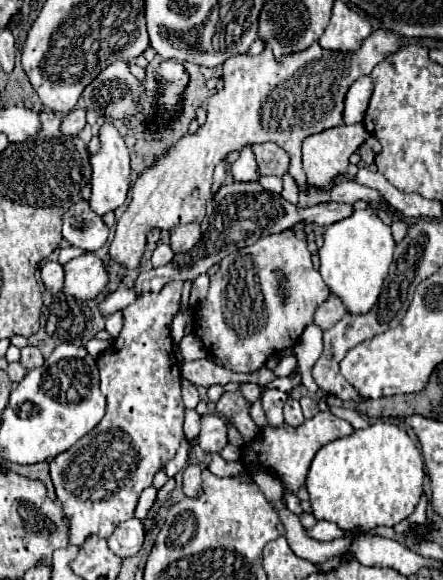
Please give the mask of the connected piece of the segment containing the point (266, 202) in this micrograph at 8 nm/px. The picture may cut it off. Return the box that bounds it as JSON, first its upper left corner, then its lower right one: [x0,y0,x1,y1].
[135,181,353,295]

